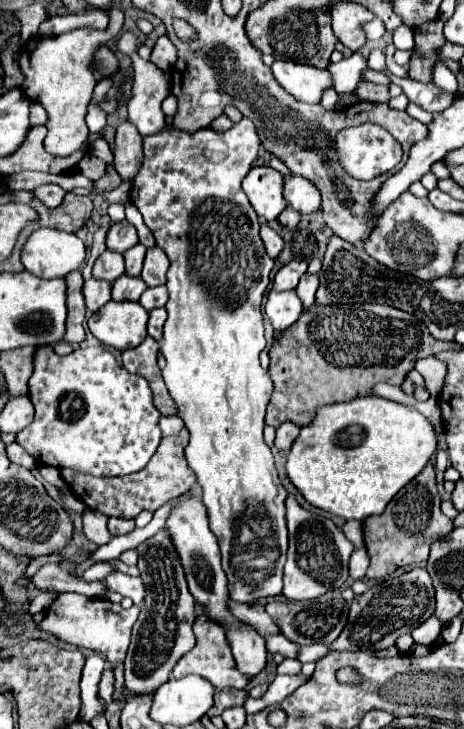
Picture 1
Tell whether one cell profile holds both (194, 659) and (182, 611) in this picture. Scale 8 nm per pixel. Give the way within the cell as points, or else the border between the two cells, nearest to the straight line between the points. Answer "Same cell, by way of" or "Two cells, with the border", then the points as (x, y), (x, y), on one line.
Two cells, with the border (172, 677), (173, 668), (176, 666), (179, 658), (195, 647), (196, 638), (192, 627), (197, 616)

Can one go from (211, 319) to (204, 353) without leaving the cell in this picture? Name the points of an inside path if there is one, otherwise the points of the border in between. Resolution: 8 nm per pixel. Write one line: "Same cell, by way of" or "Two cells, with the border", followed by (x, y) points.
Same cell, by way of (205, 337)

